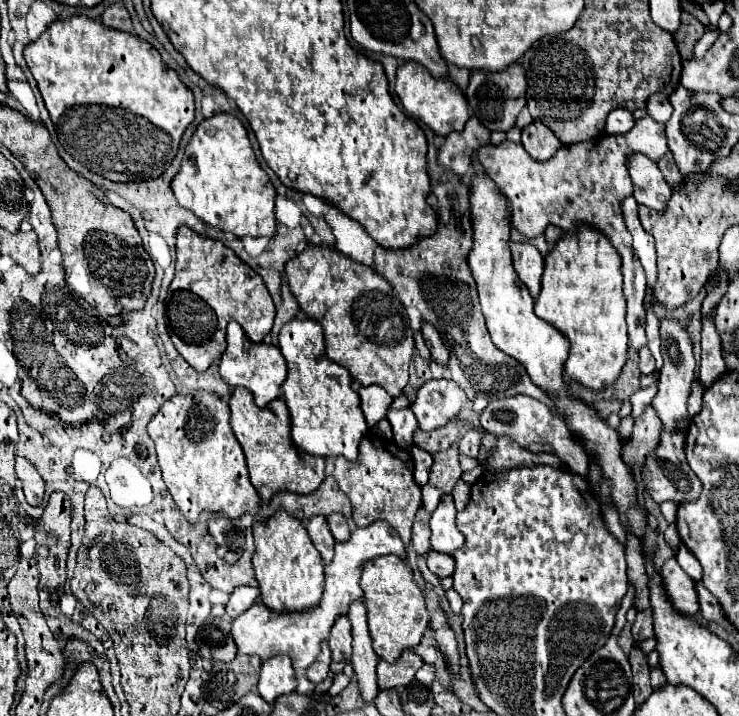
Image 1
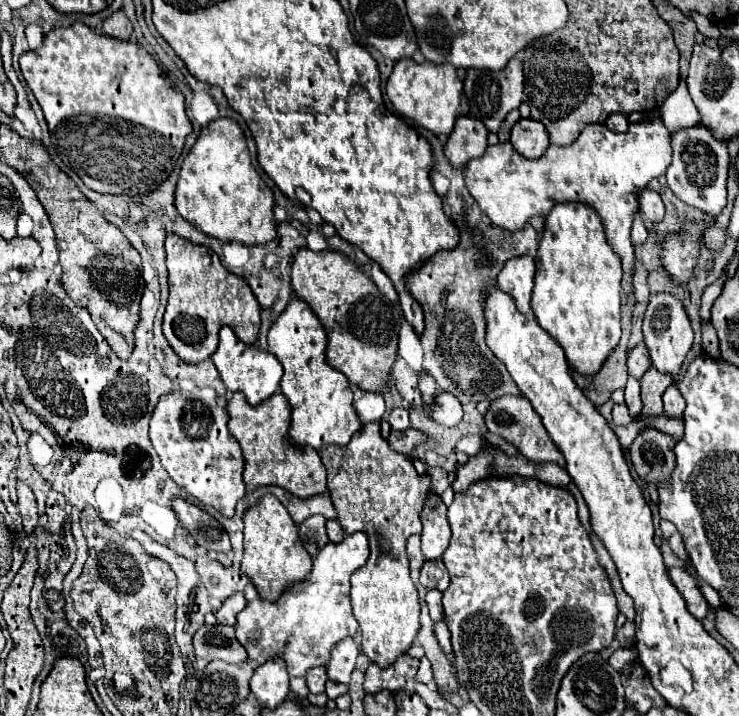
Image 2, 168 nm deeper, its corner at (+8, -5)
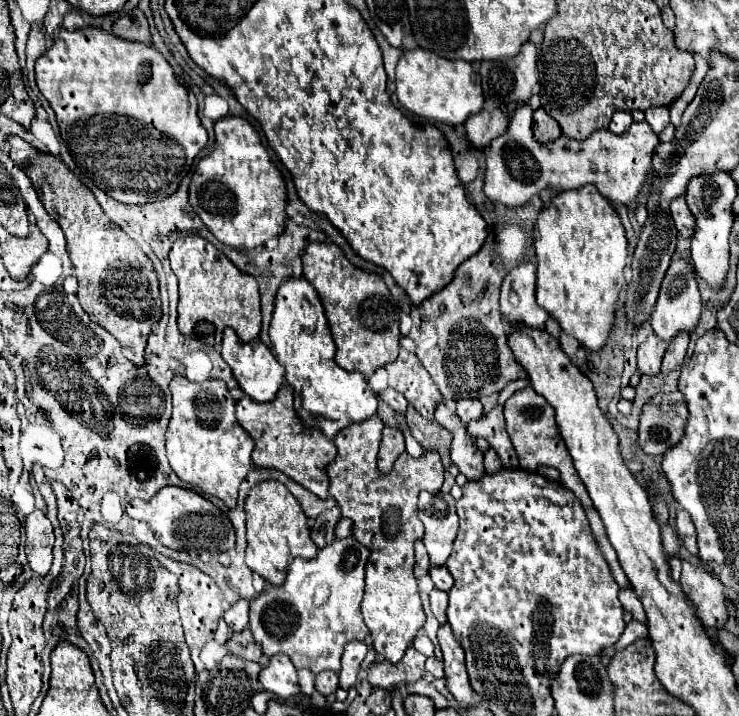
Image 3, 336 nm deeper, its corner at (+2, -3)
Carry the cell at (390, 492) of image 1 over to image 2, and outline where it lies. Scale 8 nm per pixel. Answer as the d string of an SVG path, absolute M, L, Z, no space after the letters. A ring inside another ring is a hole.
M371 421L363 425L347 445L325 445L321 451L321 461L327 469L327 489L331 495L331 501L337 509L337 521L341 523L345 533L353 534L356 531L363 531L371 545L371 555L367 563L351 575L351 605L353 615L359 623L363 641L361 651L379 667L389 667L399 655L403 655L417 631L419 631L419 597L417 589L409 577L409 559L405 553L407 537L421 531L419 523L419 511L423 509L423 501L431 489L431 475L423 473L419 475L413 467L413 463L397 453L391 451L387 441L381 437L381 423Z

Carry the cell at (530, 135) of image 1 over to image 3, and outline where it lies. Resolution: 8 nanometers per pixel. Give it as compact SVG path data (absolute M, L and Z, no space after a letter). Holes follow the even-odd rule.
M537 109L533 113L533 135L537 141L547 143L561 137L561 129L553 117L549 117L543 109Z

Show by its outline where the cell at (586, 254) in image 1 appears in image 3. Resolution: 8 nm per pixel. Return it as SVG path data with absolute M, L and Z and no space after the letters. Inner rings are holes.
M593 185L559 193L539 213L535 251L537 303L585 349L601 349L611 337L615 303L625 283L623 269L629 261L627 238L613 205Z

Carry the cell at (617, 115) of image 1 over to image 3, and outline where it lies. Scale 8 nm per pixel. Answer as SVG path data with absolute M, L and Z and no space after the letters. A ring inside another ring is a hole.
M617 111L617 113L613 115L613 121L611 121L609 129L611 129L613 133L621 135L625 129L629 129L631 123L633 123L633 117L631 117L629 111Z

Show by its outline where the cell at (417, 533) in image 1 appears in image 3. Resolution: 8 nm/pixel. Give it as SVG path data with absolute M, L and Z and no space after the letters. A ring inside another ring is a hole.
M417 541L415 543L415 577L427 575L427 573L429 573L429 557L423 541Z

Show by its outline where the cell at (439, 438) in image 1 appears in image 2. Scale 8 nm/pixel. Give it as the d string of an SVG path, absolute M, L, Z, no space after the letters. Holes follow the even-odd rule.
M405 429L405 431L391 431L389 437L387 437L387 443L389 443L389 447L393 451L409 455L415 449L415 445L423 443L425 439L427 437L421 431L417 431L417 429Z

